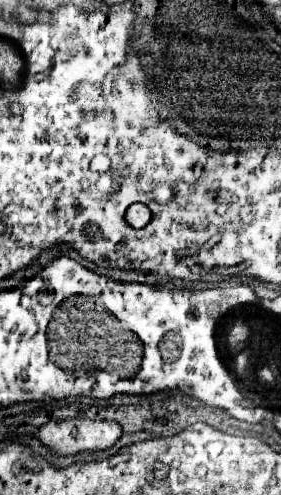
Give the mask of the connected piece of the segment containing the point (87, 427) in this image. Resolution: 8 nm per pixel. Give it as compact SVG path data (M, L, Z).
M49 420L37 432L43 444L53 448L57 454L77 454L103 450L115 444L121 436L121 424L113 420Z

